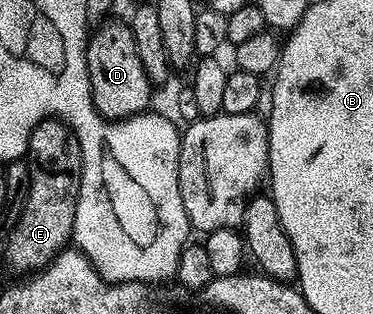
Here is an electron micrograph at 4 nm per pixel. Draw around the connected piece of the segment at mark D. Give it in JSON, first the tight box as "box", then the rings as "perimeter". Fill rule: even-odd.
{"box":[87,20,153,119],"perimeter":[[[103,20],[99,26],[90,31],[87,39],[87,71],[91,85],[91,99],[105,117],[108,119],[130,118],[134,114],[142,113],[148,109],[151,102],[153,87],[151,81],[145,76],[145,68],[141,64],[141,56],[137,52],[137,40],[133,40],[133,32],[126,21],[109,22]]]}

